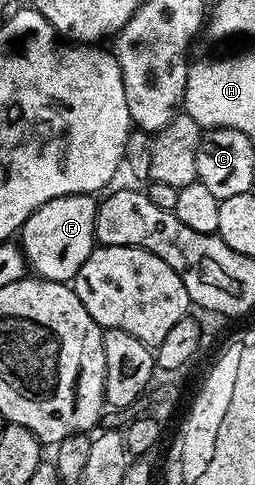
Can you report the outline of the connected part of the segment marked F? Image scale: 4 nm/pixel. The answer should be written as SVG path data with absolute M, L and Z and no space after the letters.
M67 193L65 197L42 203L21 227L18 244L27 266L45 281L73 282L82 264L97 248L94 223L97 198L91 193Z

